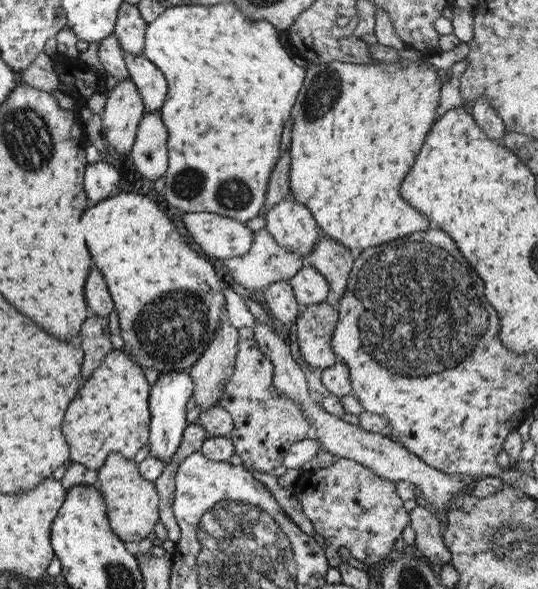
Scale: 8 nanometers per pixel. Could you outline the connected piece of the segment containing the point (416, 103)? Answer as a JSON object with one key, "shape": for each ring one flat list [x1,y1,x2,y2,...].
{"shape":[[295,58,295,62,303,67,305,77,302,81,301,88,297,94,295,105,291,107,291,137,289,144,289,189,293,201,301,203,307,207,307,211,311,213,318,232,325,238,330,239,335,244,341,245,344,249,352,252,363,252,375,245,382,245,394,239,401,238,413,233,425,231,430,223,427,223,427,217,421,217,419,213,415,213,415,209,405,203,399,195,401,181,409,167,415,161,415,155,423,145,425,136,435,121,435,107,439,102,439,89,441,82,437,77,435,68,429,62,414,63,405,59,400,59,389,65,385,63,371,63,371,65,355,65,345,62,331,61,329,63,321,63,321,65,306,65,307,61]]}

